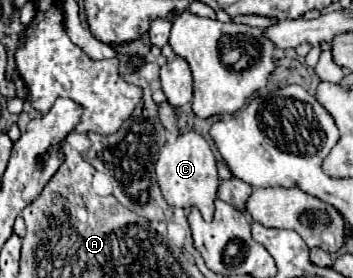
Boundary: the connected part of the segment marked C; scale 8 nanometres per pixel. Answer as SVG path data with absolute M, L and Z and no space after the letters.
M185 132L169 138L165 146L159 150L159 160L155 162L155 174L169 206L181 206L181 208L197 206L205 220L213 218L215 210L213 200L217 196L219 176L215 168L215 156L201 134Z

